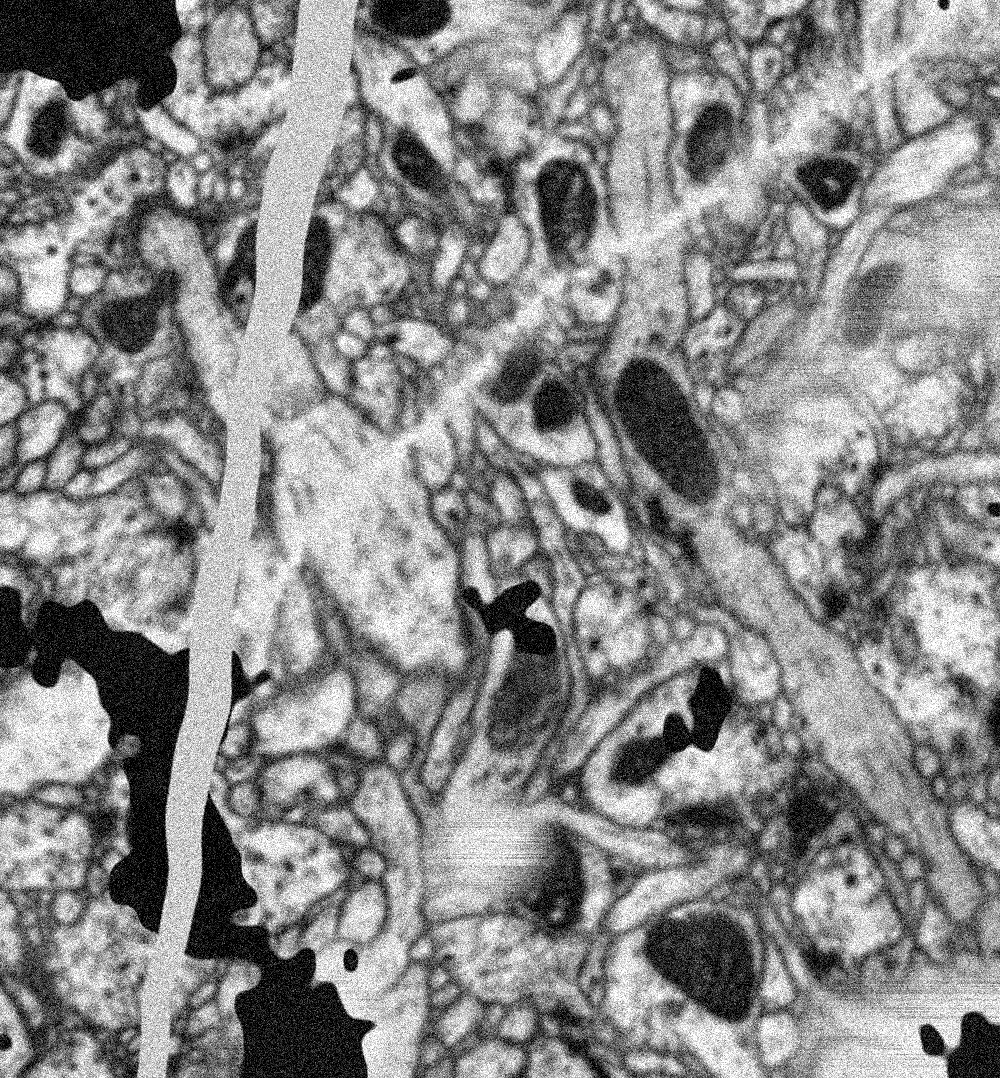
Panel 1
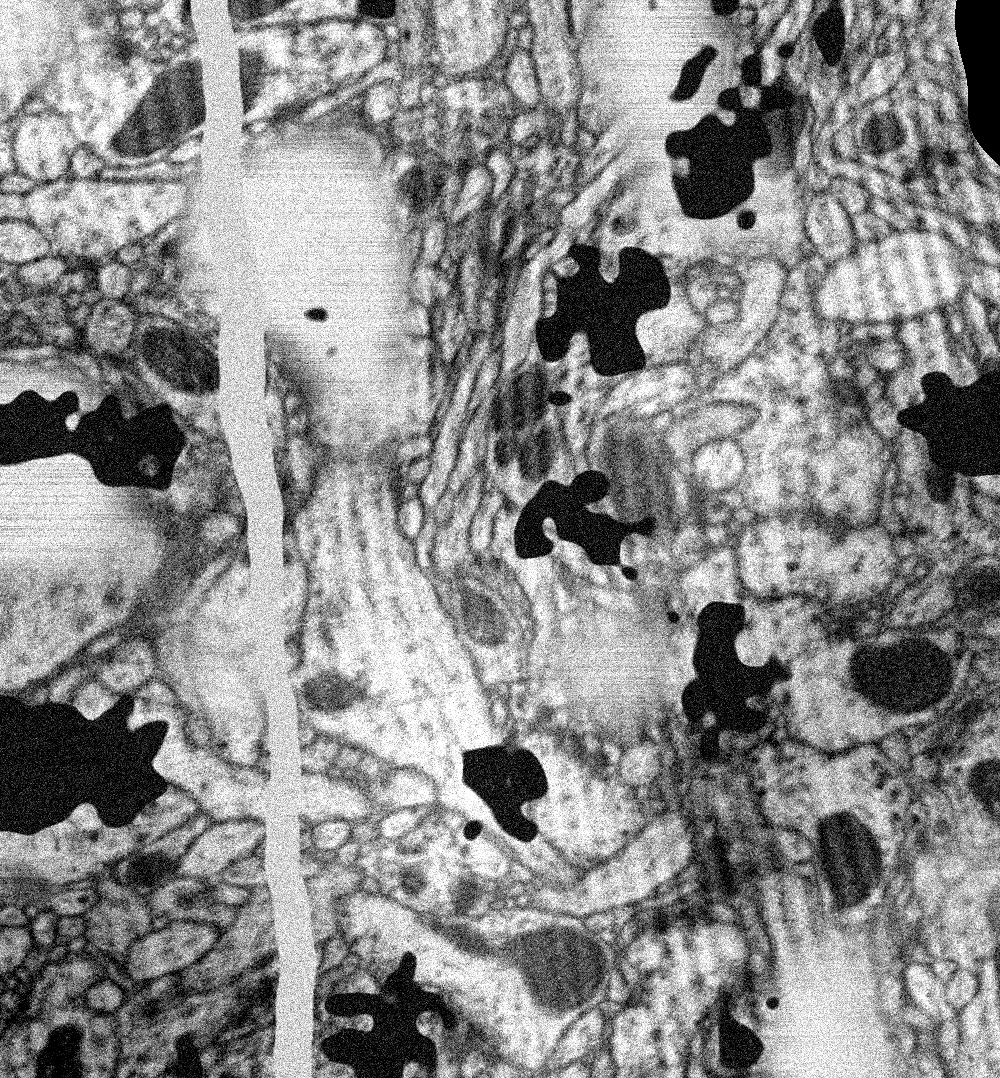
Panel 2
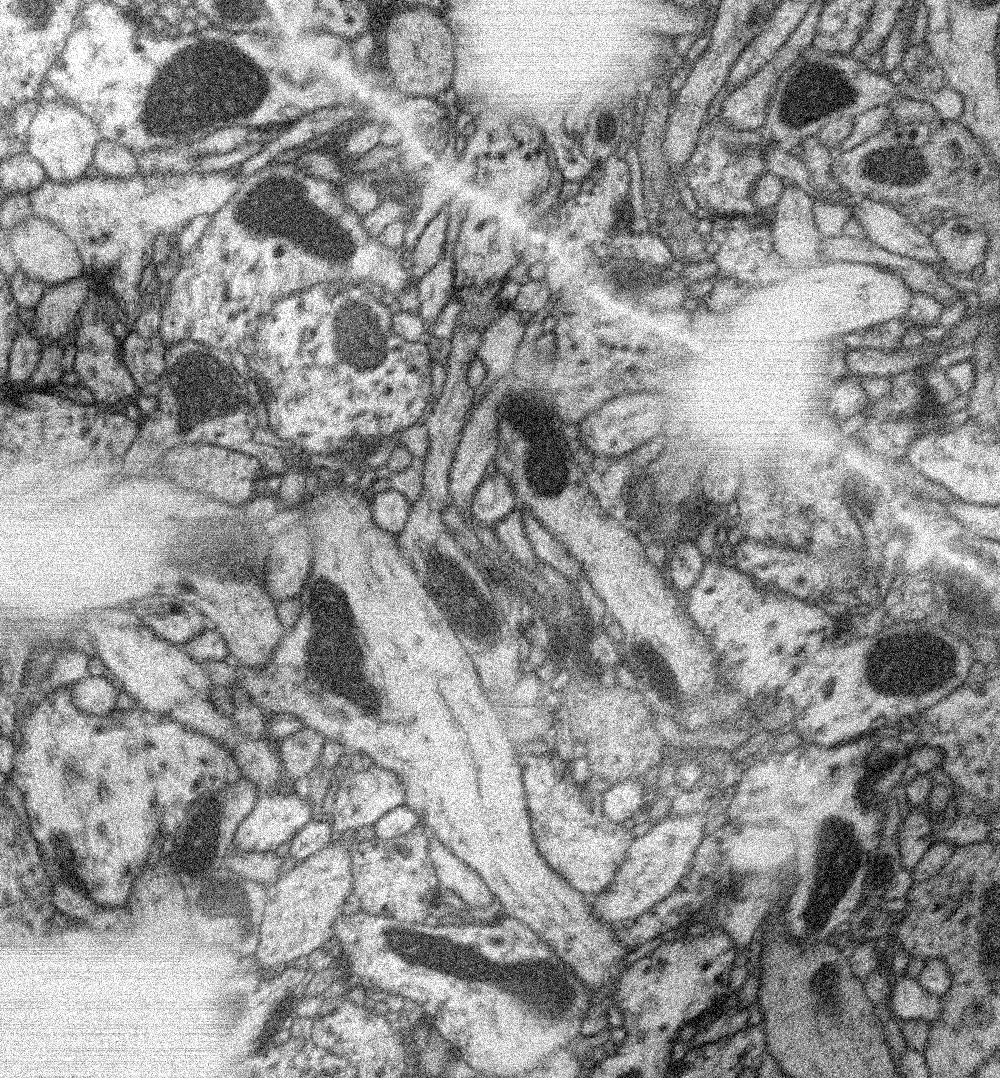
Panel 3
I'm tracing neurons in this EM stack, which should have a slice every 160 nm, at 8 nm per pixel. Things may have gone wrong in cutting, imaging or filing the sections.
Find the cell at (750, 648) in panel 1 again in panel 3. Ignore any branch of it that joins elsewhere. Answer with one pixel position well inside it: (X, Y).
(621, 802)

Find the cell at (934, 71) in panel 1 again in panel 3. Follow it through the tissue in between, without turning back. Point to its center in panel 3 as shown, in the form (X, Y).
(963, 245)

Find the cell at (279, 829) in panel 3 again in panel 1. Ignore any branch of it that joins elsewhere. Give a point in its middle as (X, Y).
(363, 916)

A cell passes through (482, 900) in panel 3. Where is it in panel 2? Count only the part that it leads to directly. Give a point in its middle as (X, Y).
(484, 859)

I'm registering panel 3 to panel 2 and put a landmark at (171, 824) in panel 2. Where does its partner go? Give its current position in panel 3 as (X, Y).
(212, 802)

